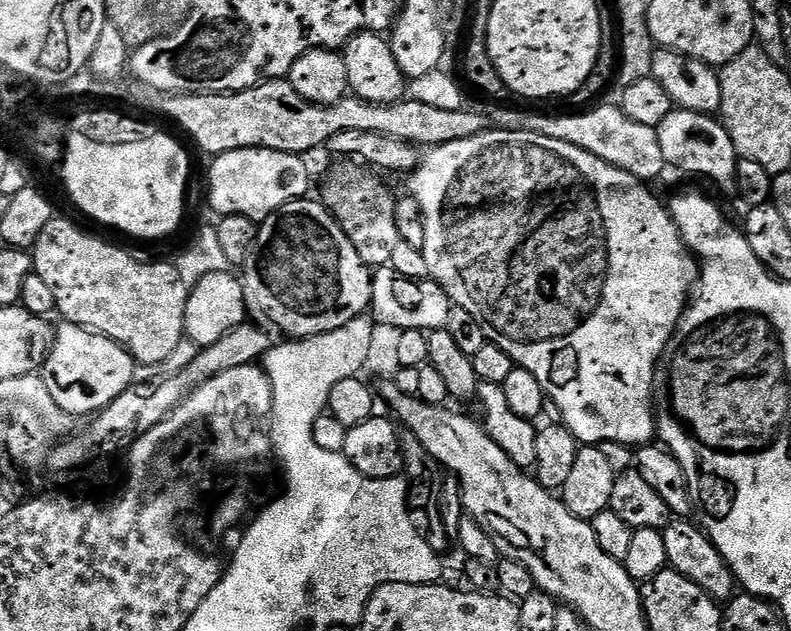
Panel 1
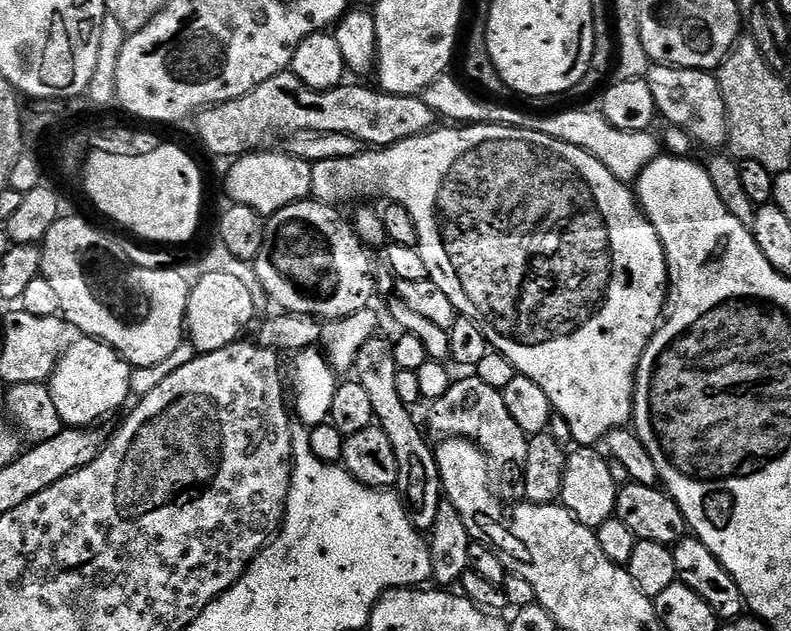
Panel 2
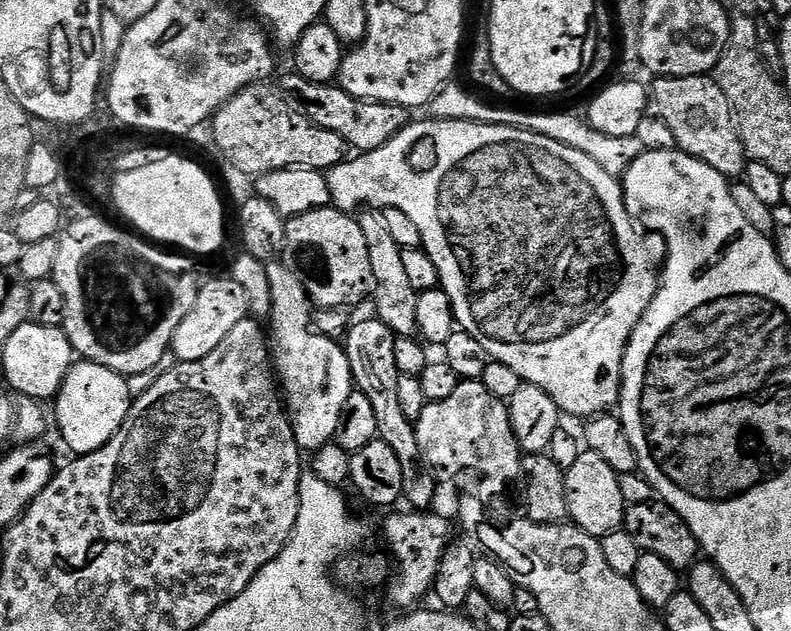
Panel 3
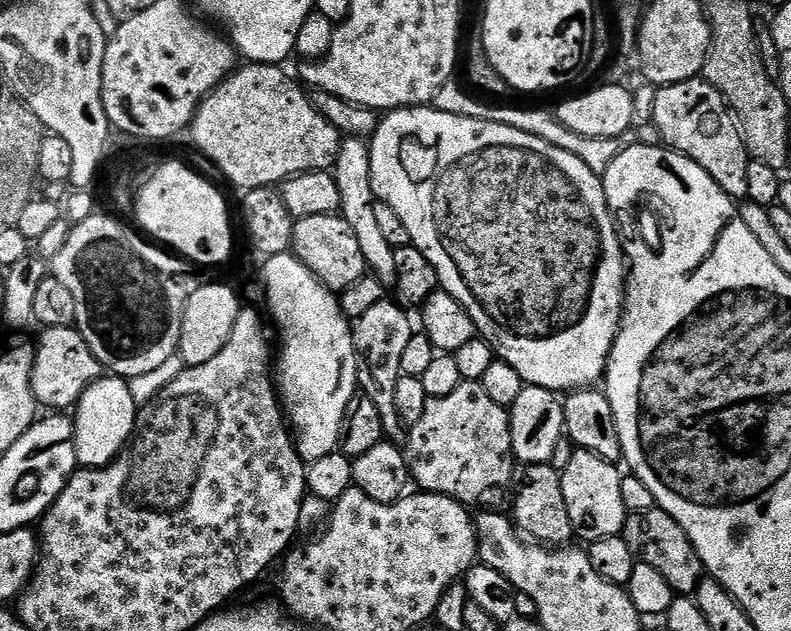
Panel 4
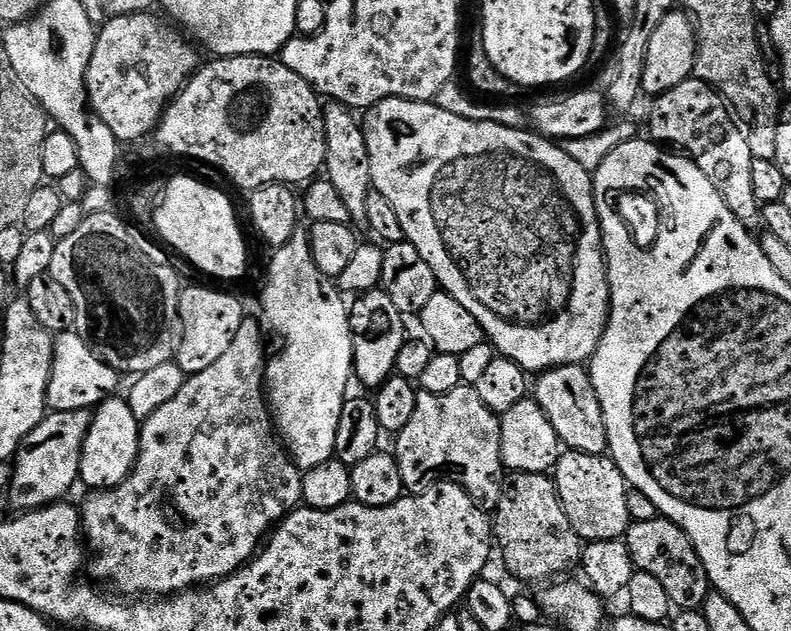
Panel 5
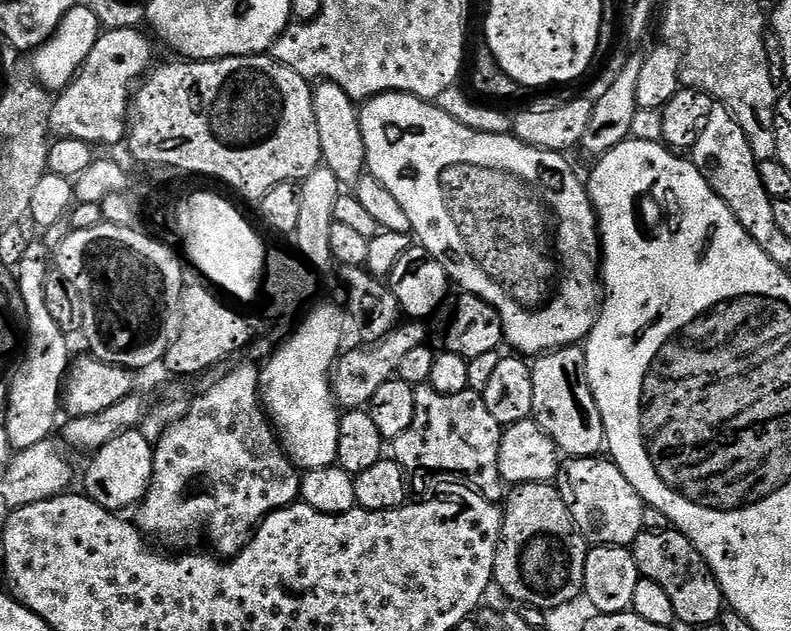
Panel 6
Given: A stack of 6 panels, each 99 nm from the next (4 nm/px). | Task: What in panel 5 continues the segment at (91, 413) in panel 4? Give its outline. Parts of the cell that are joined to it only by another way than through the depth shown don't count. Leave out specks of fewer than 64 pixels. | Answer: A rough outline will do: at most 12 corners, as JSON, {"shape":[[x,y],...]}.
{"shape":[[127,399],[95,409],[80,459],[88,490],[116,488],[140,457]]}

